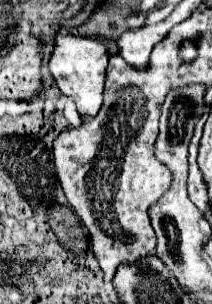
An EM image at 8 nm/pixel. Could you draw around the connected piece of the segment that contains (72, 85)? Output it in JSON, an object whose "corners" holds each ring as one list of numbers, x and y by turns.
{"corners":[[57,35,55,51,49,61,49,71,53,73,59,89,75,101,75,107,77,107,79,115,83,115,83,117,95,117,97,111,101,109,107,63,109,63,109,53,107,53,105,45,91,38]]}

